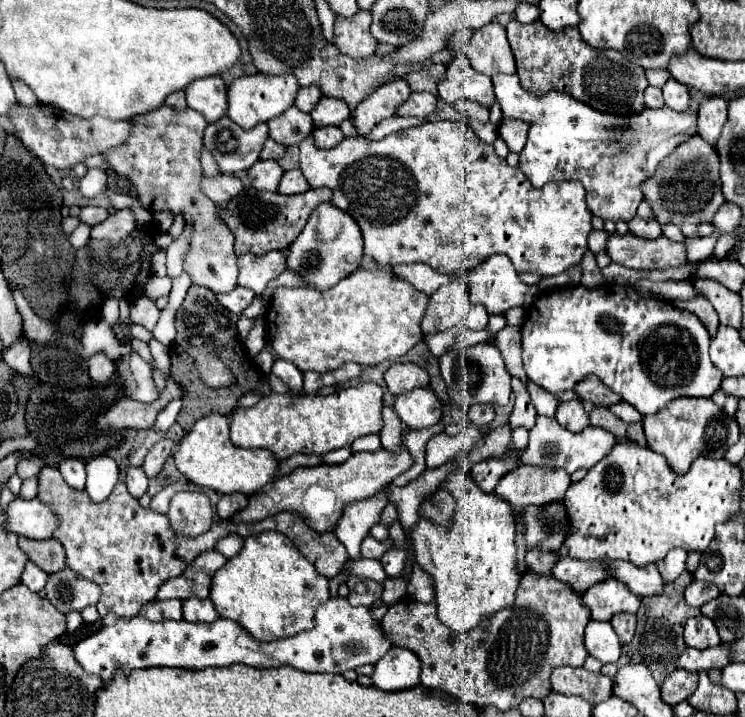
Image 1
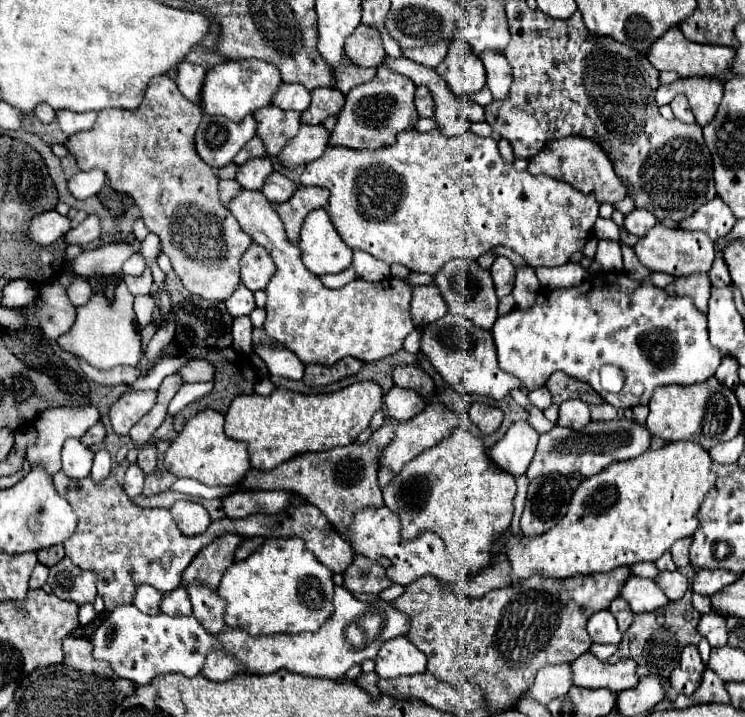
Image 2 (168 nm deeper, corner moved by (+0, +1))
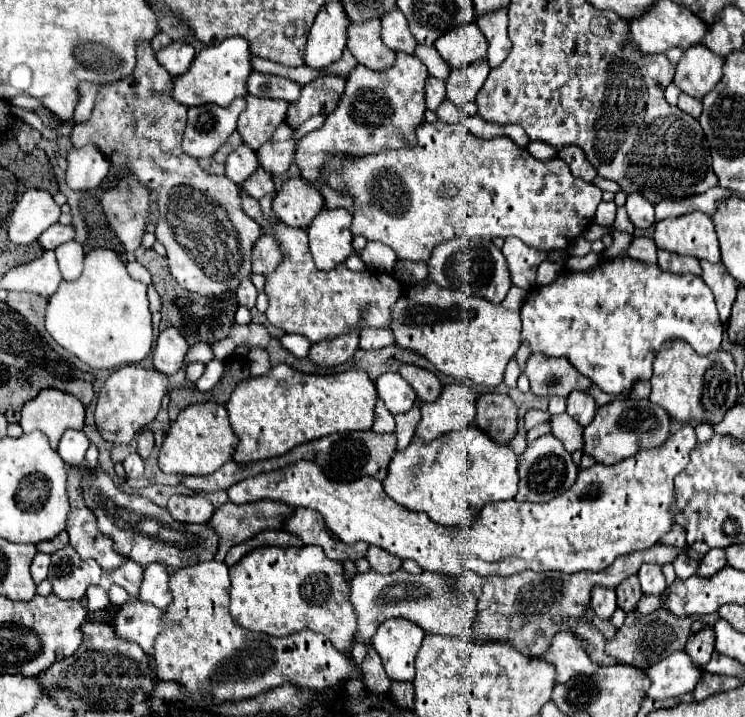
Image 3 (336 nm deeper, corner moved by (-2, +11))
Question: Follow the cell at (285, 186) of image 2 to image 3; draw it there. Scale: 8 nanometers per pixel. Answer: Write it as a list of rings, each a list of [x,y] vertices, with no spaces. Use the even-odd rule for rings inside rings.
[[[261,167],[241,183],[241,191],[253,199],[259,199],[267,193],[275,193],[275,185],[273,185],[273,177],[269,177],[269,173],[265,173]]]

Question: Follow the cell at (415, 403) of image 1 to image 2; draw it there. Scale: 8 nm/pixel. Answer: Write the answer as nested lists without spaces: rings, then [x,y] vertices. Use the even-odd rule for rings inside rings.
[[[393,387],[385,395],[385,407],[387,407],[387,415],[391,419],[409,421],[409,419],[419,415],[427,407],[427,401],[419,393],[415,393],[415,391]]]

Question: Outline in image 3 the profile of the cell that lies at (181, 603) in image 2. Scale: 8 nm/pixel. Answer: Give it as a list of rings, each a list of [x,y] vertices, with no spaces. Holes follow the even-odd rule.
[[[163,565],[145,567],[137,597],[141,603],[151,603],[159,609],[169,605],[169,573]]]

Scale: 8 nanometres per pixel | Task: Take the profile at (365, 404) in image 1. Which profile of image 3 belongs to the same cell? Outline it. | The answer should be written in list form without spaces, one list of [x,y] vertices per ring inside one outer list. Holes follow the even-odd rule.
[[[287,363],[271,365],[269,373],[251,377],[235,387],[227,401],[229,421],[239,443],[233,461],[251,463],[281,457],[293,447],[343,431],[367,431],[373,423],[377,391],[373,381],[359,369],[331,375],[301,373]]]

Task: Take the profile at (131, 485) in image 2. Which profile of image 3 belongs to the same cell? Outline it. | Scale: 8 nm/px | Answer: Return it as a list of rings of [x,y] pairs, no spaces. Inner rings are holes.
[[[131,453],[125,461],[123,461],[123,467],[127,471],[127,477],[141,477],[143,475],[143,459],[137,455],[137,453]]]

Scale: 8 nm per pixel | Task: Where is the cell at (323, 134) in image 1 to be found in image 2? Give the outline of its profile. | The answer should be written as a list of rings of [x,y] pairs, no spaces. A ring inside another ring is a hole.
[[[301,125],[299,135],[287,143],[287,147],[279,153],[279,159],[289,169],[311,163],[325,153],[329,147],[329,137],[331,131],[327,131],[323,125]]]

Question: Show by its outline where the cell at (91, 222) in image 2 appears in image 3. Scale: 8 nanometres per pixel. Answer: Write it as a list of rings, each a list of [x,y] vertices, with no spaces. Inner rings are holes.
[[[57,223],[57,225],[49,227],[47,231],[43,231],[43,233],[39,235],[37,243],[39,243],[43,249],[55,249],[57,245],[71,241],[73,235],[75,235],[75,231],[73,231],[71,225],[59,225],[59,223]]]

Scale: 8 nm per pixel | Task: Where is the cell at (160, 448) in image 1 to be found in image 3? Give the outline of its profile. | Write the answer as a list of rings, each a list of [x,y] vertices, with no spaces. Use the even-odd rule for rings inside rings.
[[[143,429],[139,435],[137,435],[137,453],[147,459],[149,453],[153,449],[153,433],[149,429]]]

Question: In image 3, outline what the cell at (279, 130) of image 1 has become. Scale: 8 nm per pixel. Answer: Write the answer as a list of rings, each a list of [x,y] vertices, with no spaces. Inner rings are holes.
[[[247,95],[247,109],[237,119],[237,131],[245,145],[259,149],[265,141],[271,139],[273,131],[285,121],[289,103],[279,99],[261,99]]]

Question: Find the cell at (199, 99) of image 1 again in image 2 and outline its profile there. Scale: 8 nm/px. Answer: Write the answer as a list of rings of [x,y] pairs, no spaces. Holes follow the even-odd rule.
[[[189,61],[181,63],[177,69],[177,87],[179,91],[195,105],[201,105],[201,91],[207,71],[201,65],[193,65]]]

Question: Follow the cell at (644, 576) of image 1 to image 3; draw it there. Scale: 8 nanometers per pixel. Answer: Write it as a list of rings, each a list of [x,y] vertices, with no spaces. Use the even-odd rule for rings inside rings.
[[[713,549],[713,551],[709,551],[709,553],[703,557],[697,575],[713,575],[713,573],[717,573],[717,571],[723,569],[723,567],[727,567],[725,549]]]

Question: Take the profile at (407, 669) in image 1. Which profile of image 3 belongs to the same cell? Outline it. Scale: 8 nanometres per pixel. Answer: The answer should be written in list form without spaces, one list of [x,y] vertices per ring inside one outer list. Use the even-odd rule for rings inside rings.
[[[401,617],[387,619],[377,627],[371,643],[391,681],[413,681],[415,655],[423,637],[425,631],[419,625]]]

